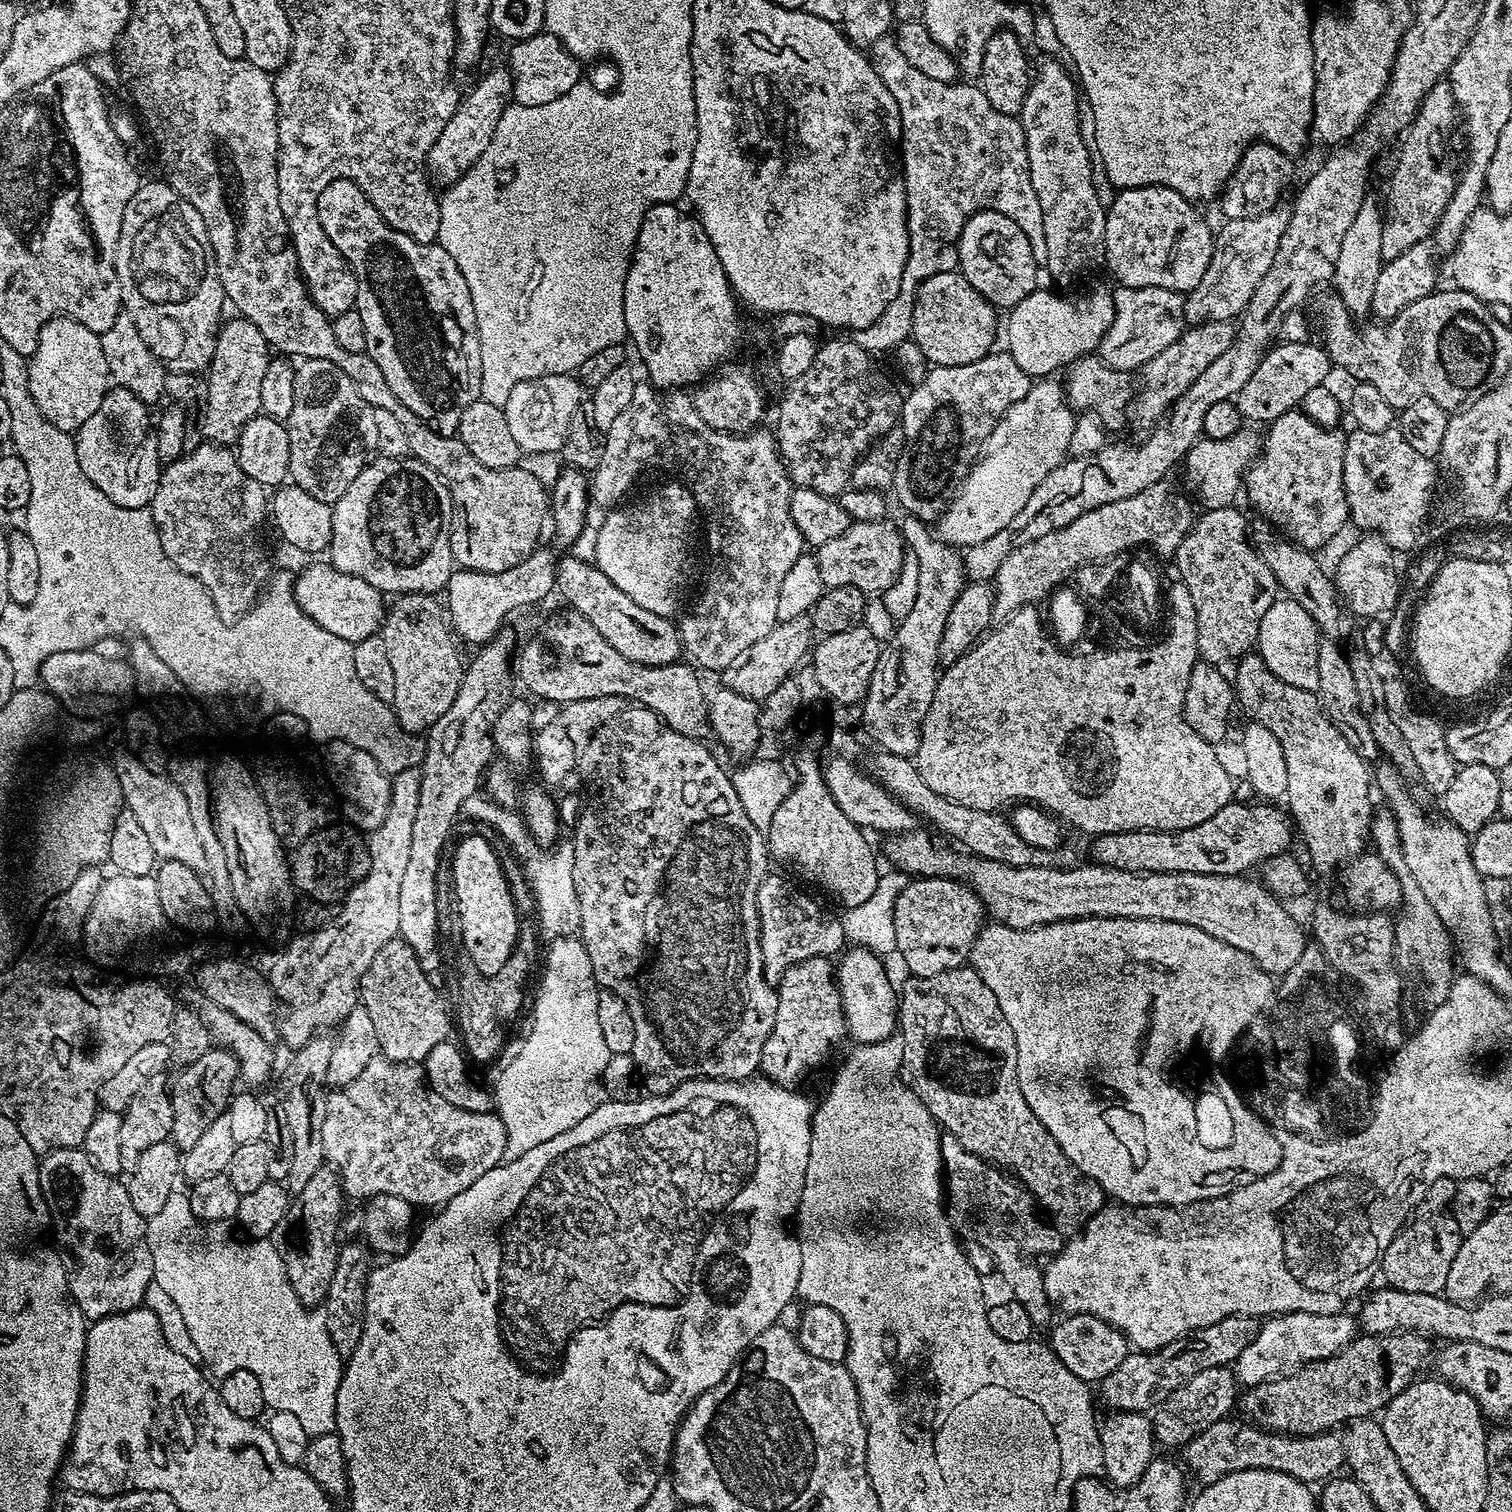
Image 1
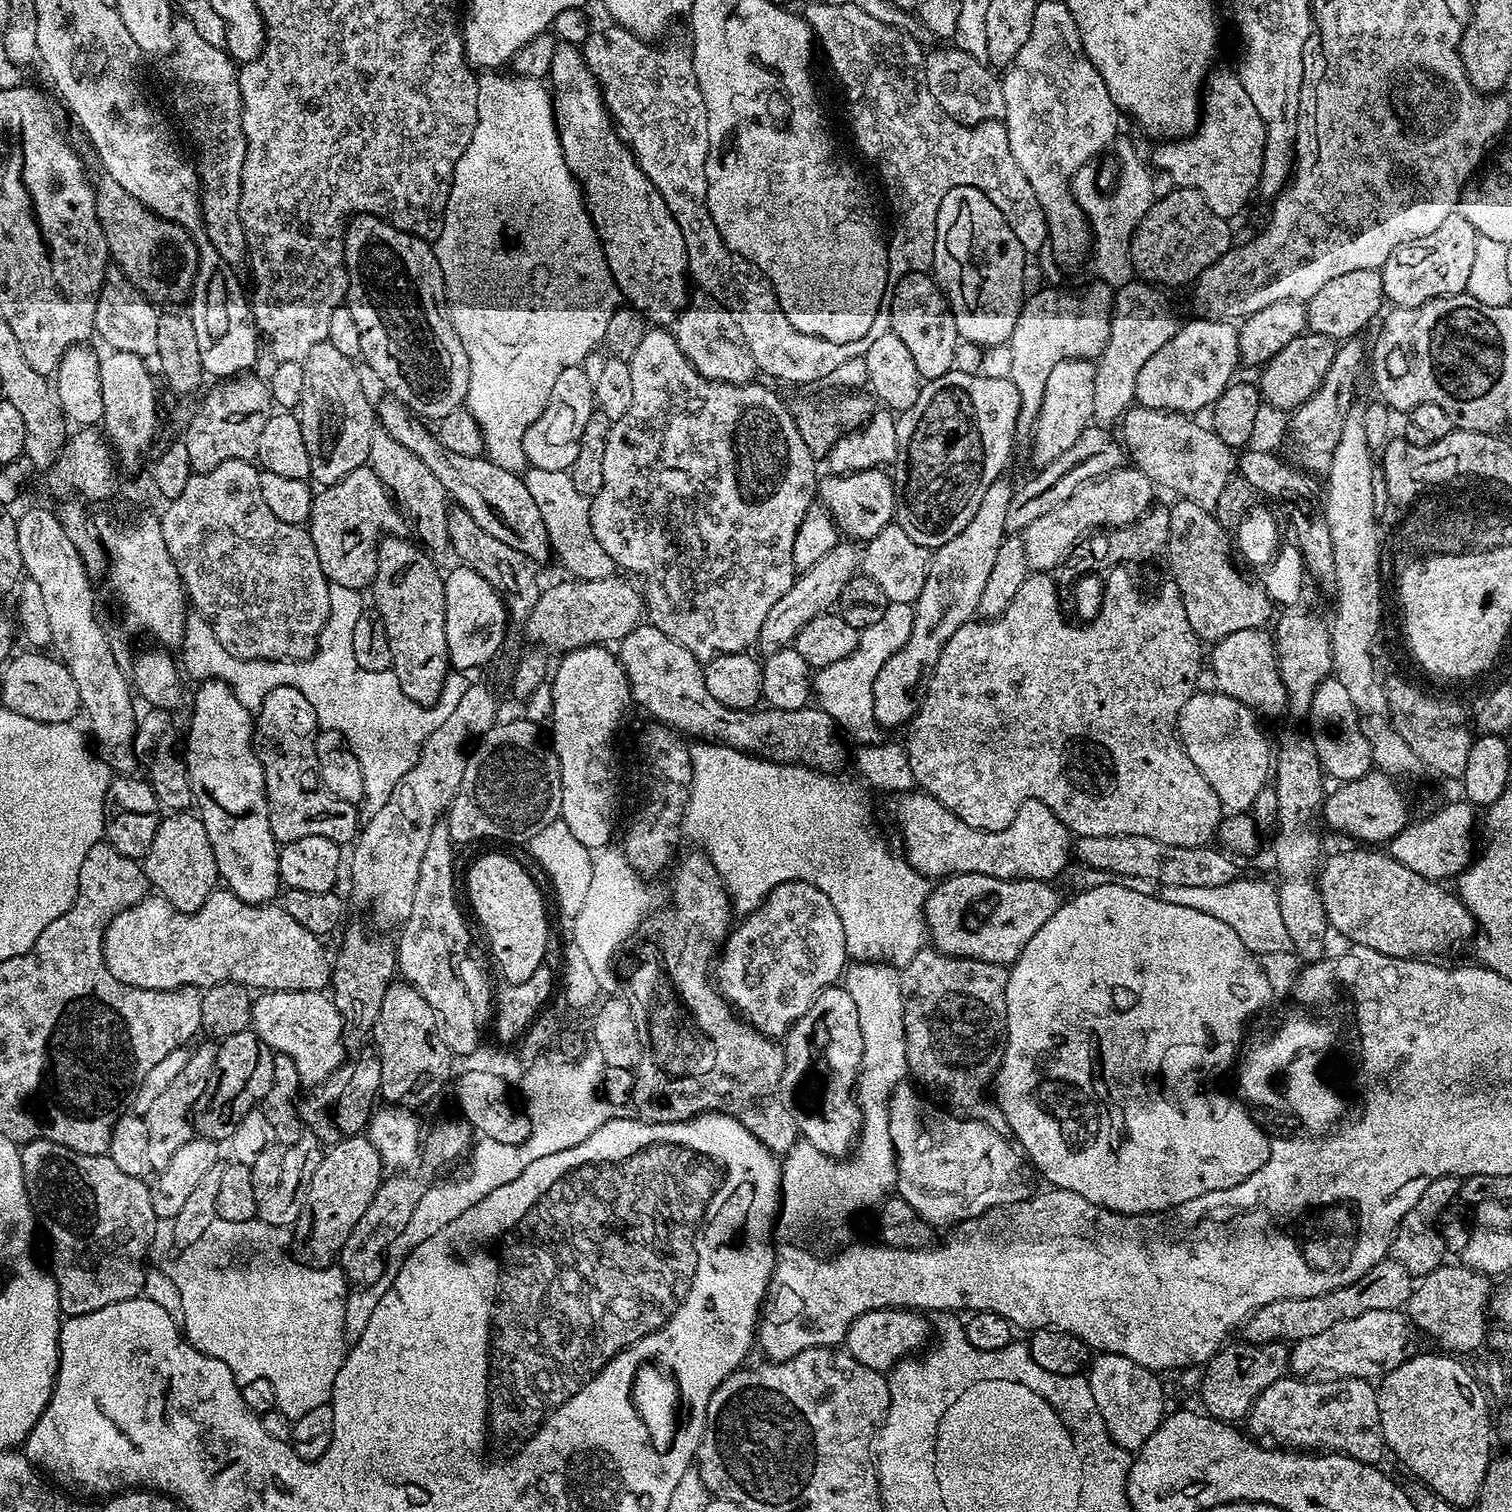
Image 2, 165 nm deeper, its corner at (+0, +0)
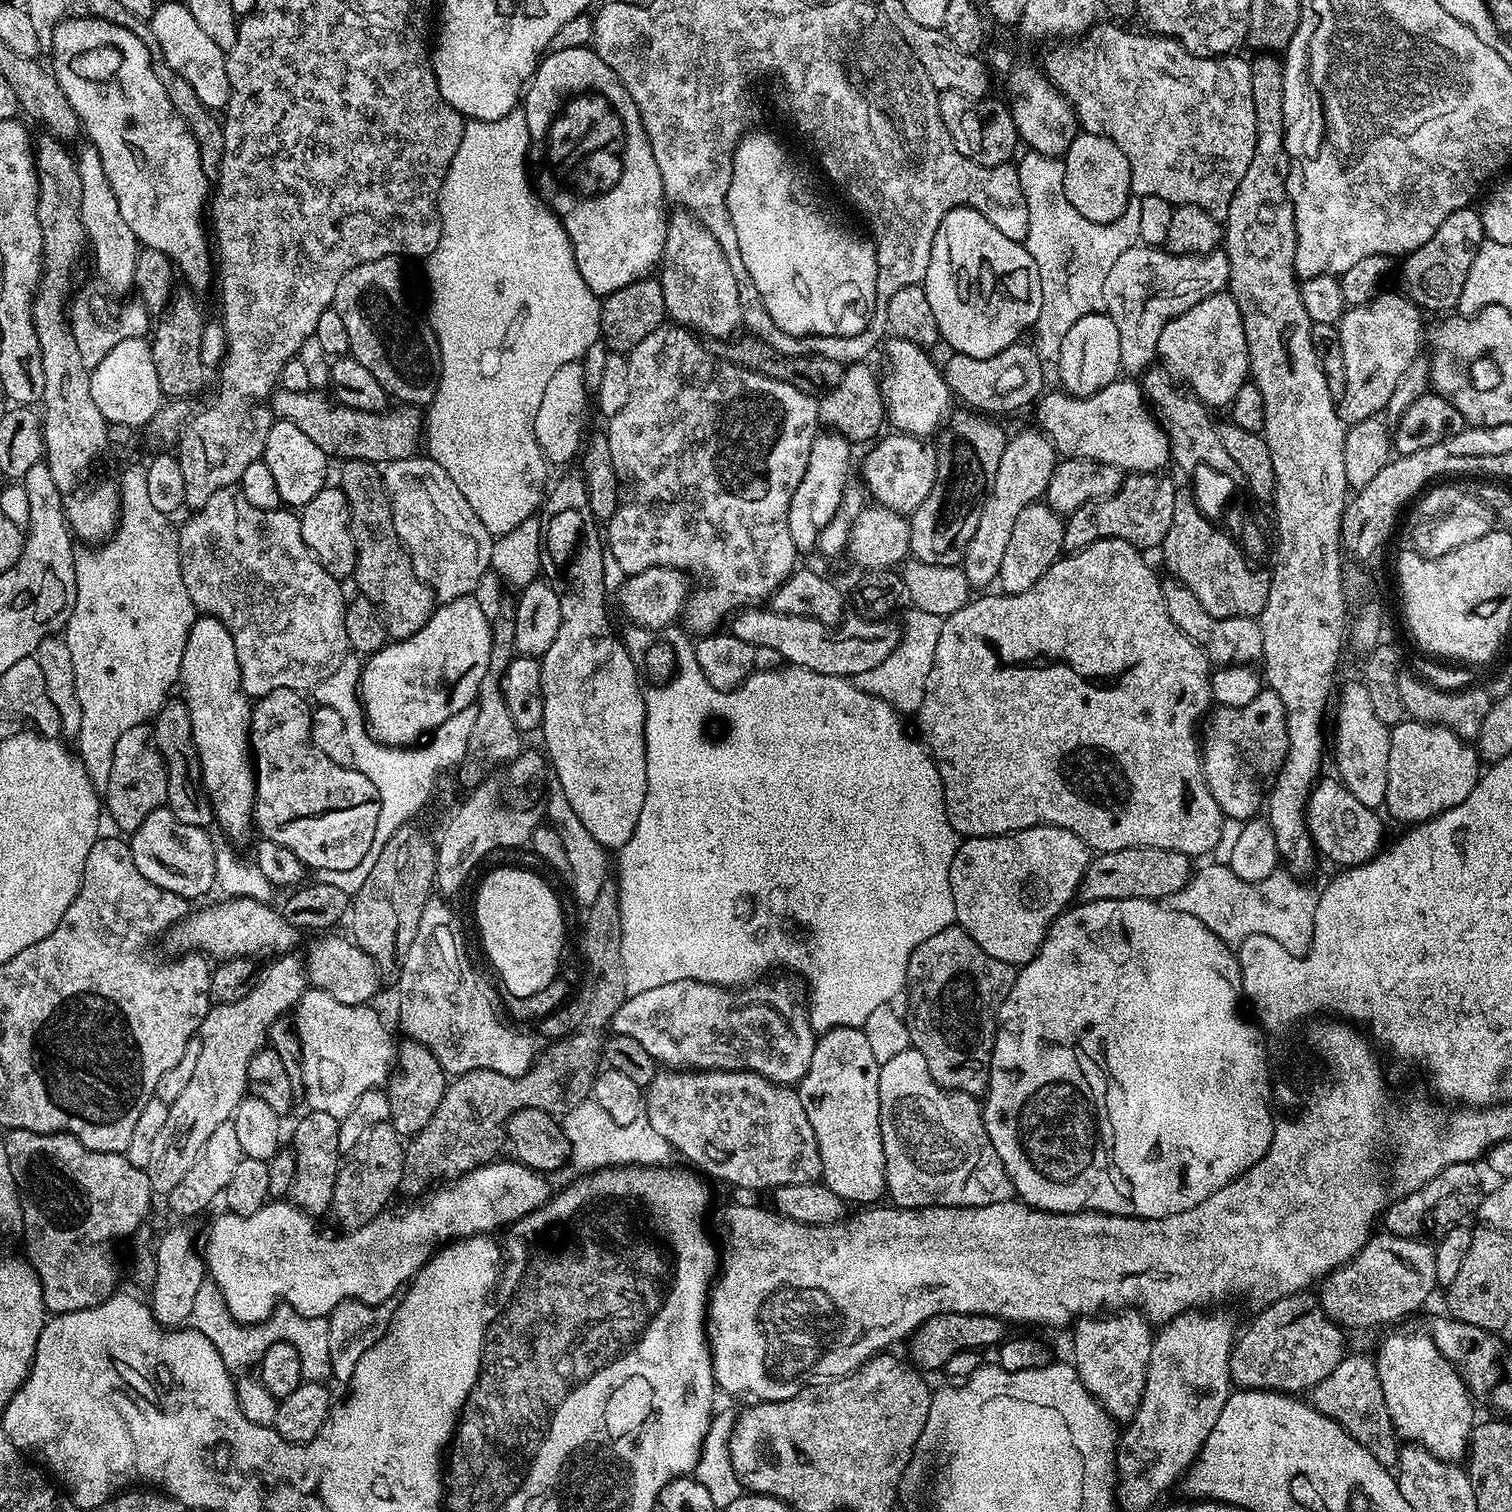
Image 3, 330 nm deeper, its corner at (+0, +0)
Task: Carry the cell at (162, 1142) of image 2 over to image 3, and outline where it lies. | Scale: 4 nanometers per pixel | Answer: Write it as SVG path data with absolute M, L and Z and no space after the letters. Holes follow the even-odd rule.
M280 954L268 969L263 969L262 975L257 979L255 986L246 994L246 998L238 998L238 1002L226 1002L225 1004L213 1004L208 1009L206 1018L200 1023L198 1039L202 1042L202 1050L198 1054L198 1062L194 1069L194 1075L190 1078L186 1090L178 1094L178 1098L168 1110L166 1126L162 1126L158 1138L154 1138L154 1147L150 1150L150 1166L146 1169L150 1178L150 1186L153 1193L166 1194L182 1182L182 1177L190 1166L198 1158L198 1154L210 1142L210 1134L214 1134L217 1126L222 1122L231 1120L236 1114L236 1107L245 1099L248 1092L248 1067L260 1049L265 1047L268 1039L268 1024L280 1016L291 1013L296 1003L309 991L308 973L303 959L296 954Z

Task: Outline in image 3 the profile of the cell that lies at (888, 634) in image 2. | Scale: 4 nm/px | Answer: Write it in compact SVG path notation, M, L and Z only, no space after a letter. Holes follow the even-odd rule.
M917 610L910 612L908 621L902 624L902 635L896 649L884 662L878 662L874 670L866 670L866 674L854 677L855 684L862 690L890 702L890 706L894 706L901 714L915 714L922 706L928 675L934 666L934 650L938 650L938 634L942 634L944 625L943 619L938 614Z

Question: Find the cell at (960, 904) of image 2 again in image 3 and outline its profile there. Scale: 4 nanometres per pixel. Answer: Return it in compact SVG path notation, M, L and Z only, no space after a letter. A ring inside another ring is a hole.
M1123 848L1101 852L1088 861L1088 869L1080 883L1081 901L1089 900L1154 900L1164 902L1168 896L1182 890L1192 879L1193 861L1186 854L1161 848Z

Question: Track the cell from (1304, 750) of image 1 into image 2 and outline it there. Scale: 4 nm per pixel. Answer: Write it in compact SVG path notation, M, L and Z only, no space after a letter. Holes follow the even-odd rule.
M1267 627L1254 630L1238 630L1225 640L1213 643L1212 661L1215 687L1246 707L1255 709L1261 717L1285 715L1288 707L1286 686L1282 686L1282 674L1276 661L1276 642Z

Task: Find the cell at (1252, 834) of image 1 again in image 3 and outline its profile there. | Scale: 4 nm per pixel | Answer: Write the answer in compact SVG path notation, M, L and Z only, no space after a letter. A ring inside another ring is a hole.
M1405 718L1399 724L1391 725L1390 731L1392 734L1390 774L1387 778L1384 806L1396 819L1406 822L1405 824L1424 823L1470 798L1474 786L1482 775L1480 753L1471 743L1465 742L1458 733L1450 731L1446 726L1427 724L1411 718Z

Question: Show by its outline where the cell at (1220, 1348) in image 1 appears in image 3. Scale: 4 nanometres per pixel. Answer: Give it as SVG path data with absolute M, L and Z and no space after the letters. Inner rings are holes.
M1378 1232L1362 1250L1319 1283L1323 1311L1340 1327L1372 1328L1416 1311L1437 1289L1435 1247L1413 1237Z

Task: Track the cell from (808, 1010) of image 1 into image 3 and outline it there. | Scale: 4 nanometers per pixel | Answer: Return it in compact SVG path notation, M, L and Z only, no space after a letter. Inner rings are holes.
M831 1028L817 1039L814 1058L810 1058L810 1066L798 1085L802 1107L806 1110L806 1118L810 1118L810 1126L814 1126L814 1138L818 1138L818 1152L822 1154L822 1182L849 1205L876 1206L886 1196L886 1154L882 1150L878 1106L881 1063L874 1058L874 1050L870 1050L863 1028Z

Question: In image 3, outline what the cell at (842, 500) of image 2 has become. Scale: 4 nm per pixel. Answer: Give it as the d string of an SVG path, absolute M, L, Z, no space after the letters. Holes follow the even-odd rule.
M902 431L892 435L877 439L874 448L865 454L864 484L868 487L867 495L872 495L879 507L910 514L926 502L926 494L930 494L936 481L936 449L919 436Z

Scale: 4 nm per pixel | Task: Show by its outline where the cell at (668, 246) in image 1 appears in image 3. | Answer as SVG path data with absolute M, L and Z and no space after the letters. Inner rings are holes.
M591 47L575 48L574 50L549 51L536 65L536 75L532 77L522 96L522 111L527 116L528 143L530 145L530 160L533 165L541 168L538 192L545 204L556 213L557 218L564 223L568 237L572 239L572 256L576 259L576 269L589 289L596 294L607 294L626 286L630 282L641 279L645 275L644 268L655 269L660 263L660 255L664 249L664 239L668 229L666 219L666 201L662 174L658 174L658 162L654 162L654 150L650 146L650 138L644 129L642 118L638 114L638 106L634 98L622 86L618 74L602 62L602 58Z

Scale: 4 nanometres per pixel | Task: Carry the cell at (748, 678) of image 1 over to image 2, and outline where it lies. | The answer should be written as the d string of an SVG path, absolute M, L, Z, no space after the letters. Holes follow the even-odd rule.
M841 542L829 550L823 558L818 558L814 566L810 566L805 572L799 573L793 580L790 590L778 598L778 602L766 614L766 622L762 622L758 648L764 654L777 652L789 647L795 641L798 630L810 622L810 618L818 618L823 612L835 609L840 603L840 595L853 576L858 572L858 550L852 542Z

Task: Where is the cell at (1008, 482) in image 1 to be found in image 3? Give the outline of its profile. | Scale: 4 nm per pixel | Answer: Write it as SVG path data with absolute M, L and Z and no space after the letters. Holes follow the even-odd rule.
M1091 312L1078 318L1058 346L1060 358L1060 380L1063 391L1074 396L1090 396L1109 386L1121 375L1120 355L1122 346L1118 342L1118 326L1104 312Z

